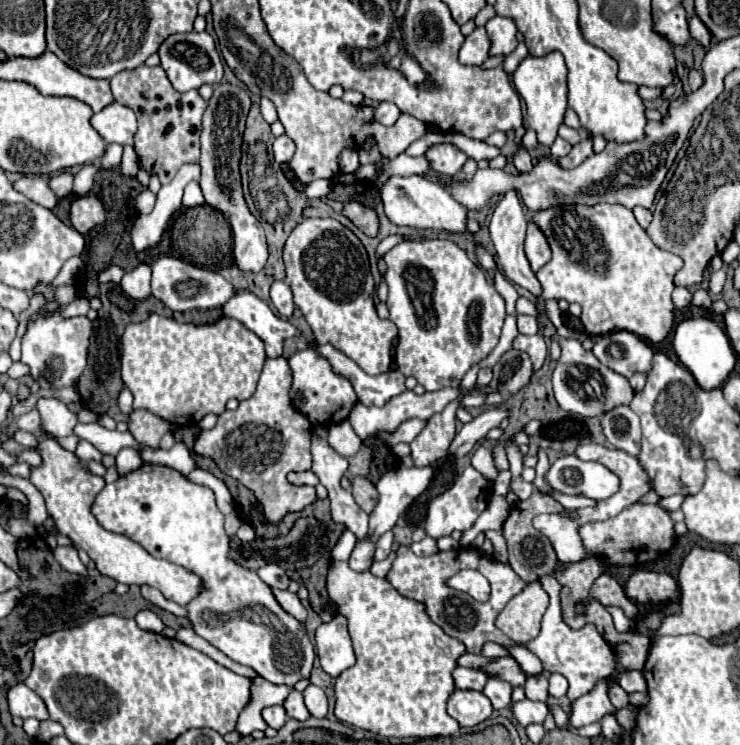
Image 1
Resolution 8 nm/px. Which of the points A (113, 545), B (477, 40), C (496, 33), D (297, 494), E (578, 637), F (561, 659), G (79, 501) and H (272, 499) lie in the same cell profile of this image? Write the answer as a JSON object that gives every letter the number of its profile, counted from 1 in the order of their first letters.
{"A":1,"B":2,"C":3,"D":4,"E":5,"F":5,"G":1,"H":4}

